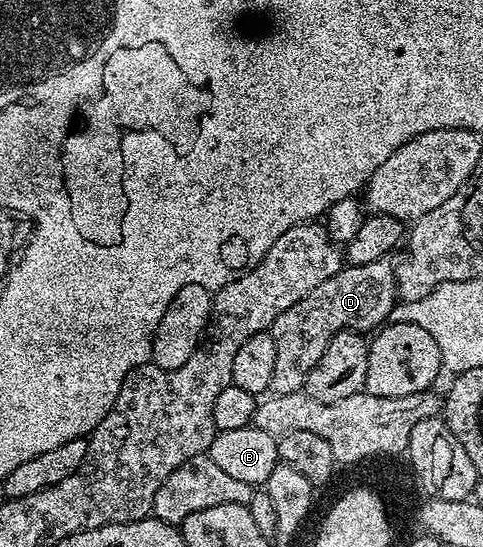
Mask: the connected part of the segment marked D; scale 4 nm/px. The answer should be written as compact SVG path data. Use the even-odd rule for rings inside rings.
M389 257L372 260L372 264L343 265L336 276L316 284L304 300L296 300L288 312L280 312L270 325L269 333L276 344L276 368L272 368L270 390L275 394L287 394L302 390L308 380L308 372L316 368L316 360L324 356L328 340L341 330L373 331L389 319L398 298L398 285L394 279L395 263Z

